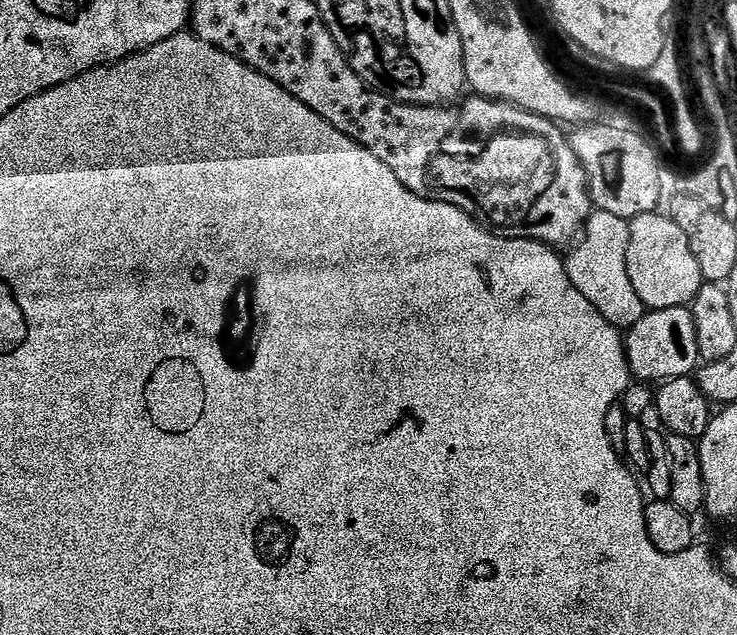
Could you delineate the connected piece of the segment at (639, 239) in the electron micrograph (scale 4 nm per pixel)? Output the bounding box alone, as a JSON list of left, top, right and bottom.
[628,211,705,309]

